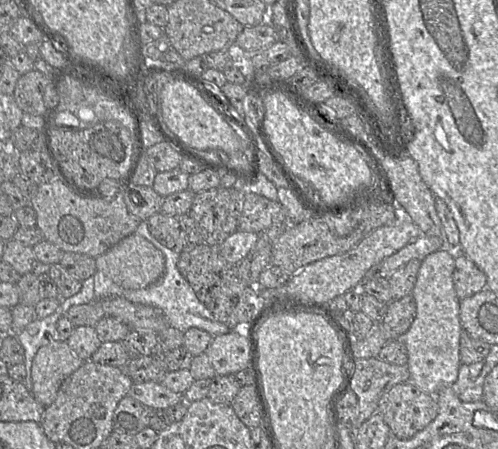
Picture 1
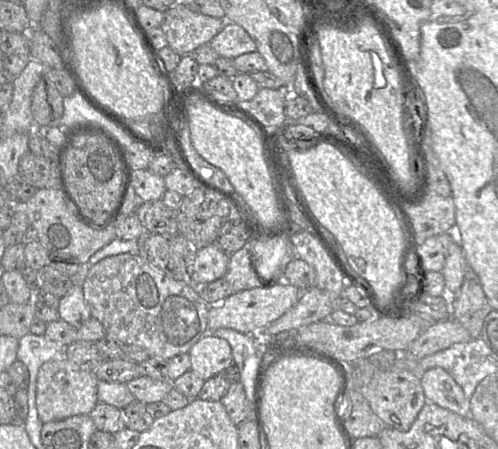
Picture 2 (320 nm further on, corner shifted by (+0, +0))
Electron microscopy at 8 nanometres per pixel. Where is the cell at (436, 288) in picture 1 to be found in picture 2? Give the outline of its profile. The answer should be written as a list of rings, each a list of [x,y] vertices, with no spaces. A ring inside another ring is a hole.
[[[441,367],[428,369],[420,374],[420,381],[427,402],[463,417],[470,416],[470,400],[446,370]]]

